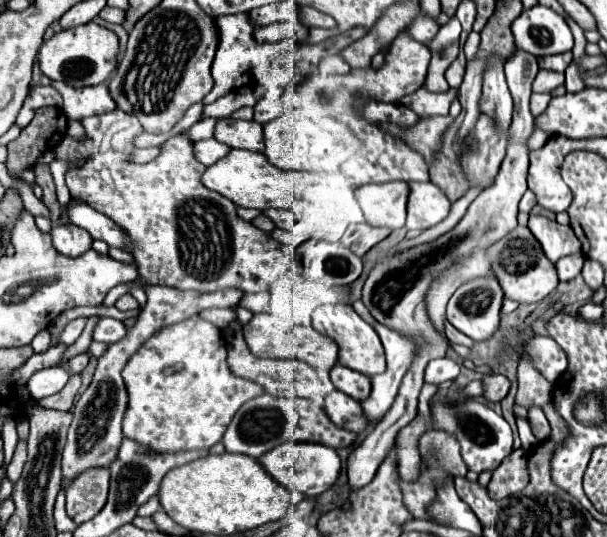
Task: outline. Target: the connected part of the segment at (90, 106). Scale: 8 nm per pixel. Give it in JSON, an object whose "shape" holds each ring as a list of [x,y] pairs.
{"shape":[[[53,82],[53,86],[63,96],[63,112],[71,120],[81,120],[87,116],[97,116],[117,110],[117,104],[113,102],[107,84],[91,88],[73,88],[65,82]]]}

